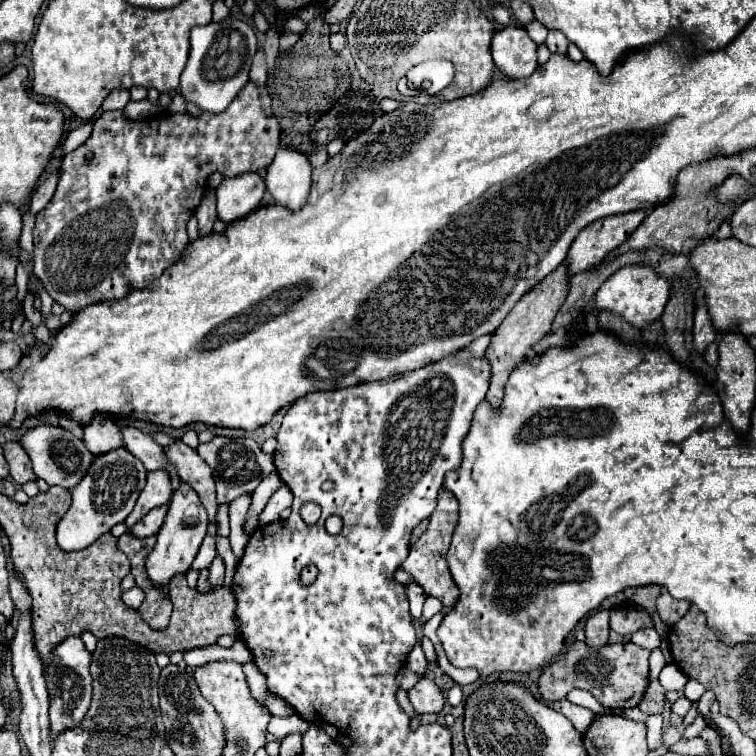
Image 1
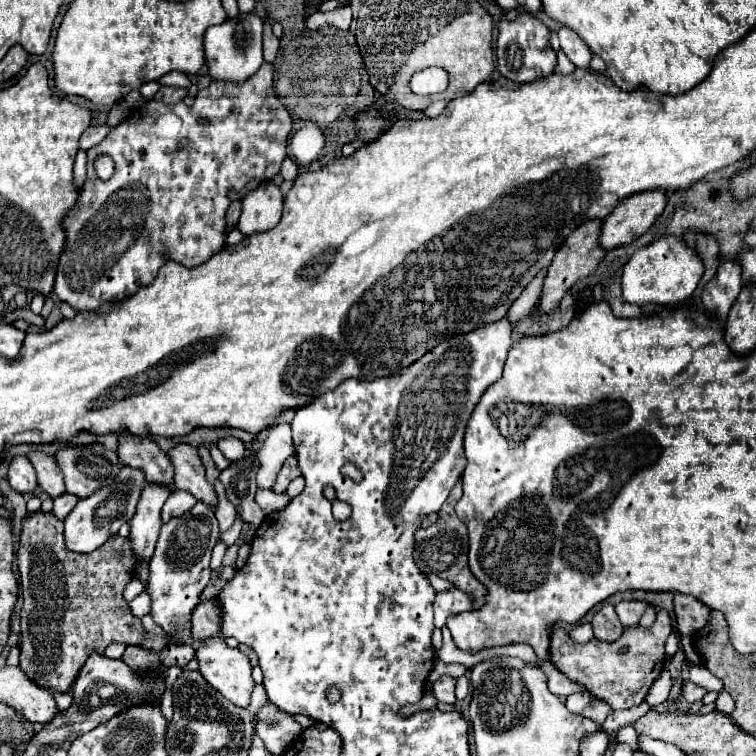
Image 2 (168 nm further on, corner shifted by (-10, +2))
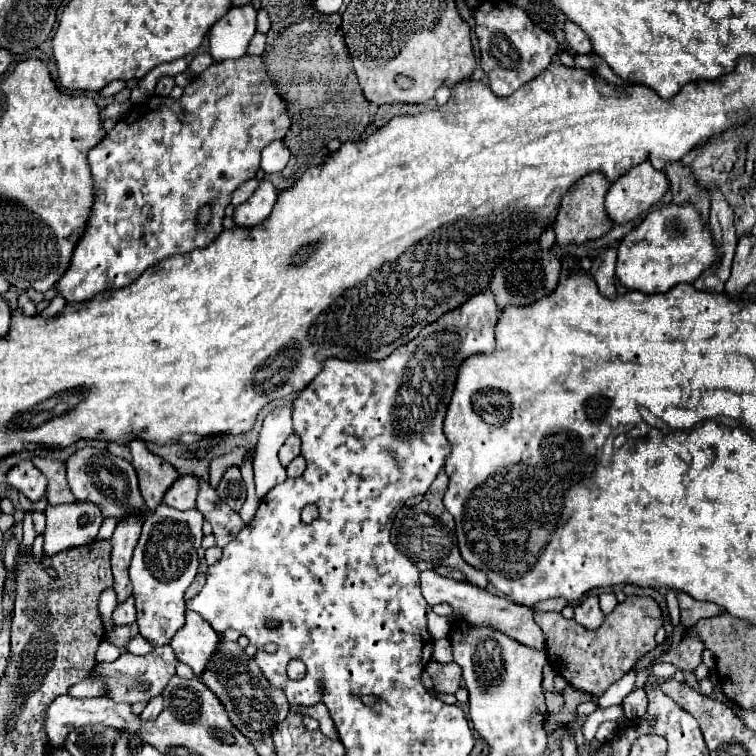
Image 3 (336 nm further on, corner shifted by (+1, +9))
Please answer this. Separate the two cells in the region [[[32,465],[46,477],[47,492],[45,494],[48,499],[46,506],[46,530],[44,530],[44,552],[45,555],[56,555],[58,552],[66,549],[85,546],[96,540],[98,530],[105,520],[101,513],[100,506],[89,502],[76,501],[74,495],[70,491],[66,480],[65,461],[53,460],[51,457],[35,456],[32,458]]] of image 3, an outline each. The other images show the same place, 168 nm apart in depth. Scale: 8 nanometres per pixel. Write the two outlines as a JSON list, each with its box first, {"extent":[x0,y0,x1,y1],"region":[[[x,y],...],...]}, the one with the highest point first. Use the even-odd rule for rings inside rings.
[{"extent":[31,456,76,506],"region":[[[35,456],[31,461],[32,465],[46,477],[45,497],[48,499],[48,504],[57,506],[76,501],[66,480],[65,461],[53,460],[51,457],[41,458],[40,456]]]},{"extent":[43,501,105,556],"region":[[[87,501],[57,506],[48,504],[45,509],[43,554],[50,556],[92,543],[98,536],[102,521],[105,520],[100,506]]]}]

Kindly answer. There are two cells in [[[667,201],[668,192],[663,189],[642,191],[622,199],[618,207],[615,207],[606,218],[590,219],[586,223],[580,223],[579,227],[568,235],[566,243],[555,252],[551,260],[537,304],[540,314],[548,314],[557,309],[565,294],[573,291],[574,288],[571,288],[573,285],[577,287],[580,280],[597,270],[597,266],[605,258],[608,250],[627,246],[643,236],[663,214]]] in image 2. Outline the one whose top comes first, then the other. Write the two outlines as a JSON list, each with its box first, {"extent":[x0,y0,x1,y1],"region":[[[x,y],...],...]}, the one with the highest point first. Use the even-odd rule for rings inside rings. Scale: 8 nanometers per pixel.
[{"extent":[601,189,668,250],"region":[[[652,189],[622,199],[611,214],[602,218],[601,246],[605,250],[627,246],[653,226],[663,214],[668,201],[668,192]]]},{"extent":[537,218,608,314],"region":[[[602,218],[590,219],[586,223],[580,223],[579,227],[576,227],[568,235],[566,243],[563,243],[563,246],[555,252],[537,304],[540,314],[548,314],[548,312],[557,309],[565,294],[573,291],[574,288],[571,288],[573,285],[577,287],[580,280],[592,275],[597,270],[600,261],[608,253],[608,250],[605,250],[600,243],[602,223]]]}]

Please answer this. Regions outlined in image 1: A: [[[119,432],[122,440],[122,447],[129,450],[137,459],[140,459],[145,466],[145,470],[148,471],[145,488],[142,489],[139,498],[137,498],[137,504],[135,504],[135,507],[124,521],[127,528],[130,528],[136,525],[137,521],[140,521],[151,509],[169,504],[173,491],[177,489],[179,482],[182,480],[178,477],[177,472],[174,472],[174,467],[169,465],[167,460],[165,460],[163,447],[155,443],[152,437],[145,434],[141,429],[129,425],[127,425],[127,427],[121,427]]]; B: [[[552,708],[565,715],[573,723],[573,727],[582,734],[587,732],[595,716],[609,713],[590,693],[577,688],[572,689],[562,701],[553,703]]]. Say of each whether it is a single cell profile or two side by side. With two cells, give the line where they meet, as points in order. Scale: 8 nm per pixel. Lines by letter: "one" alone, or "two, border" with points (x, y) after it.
A: two, border (148, 472), (156, 468), (164, 468), (170, 476), (173, 490)
B: two, border (565, 698), (574, 704), (585, 706), (596, 715)

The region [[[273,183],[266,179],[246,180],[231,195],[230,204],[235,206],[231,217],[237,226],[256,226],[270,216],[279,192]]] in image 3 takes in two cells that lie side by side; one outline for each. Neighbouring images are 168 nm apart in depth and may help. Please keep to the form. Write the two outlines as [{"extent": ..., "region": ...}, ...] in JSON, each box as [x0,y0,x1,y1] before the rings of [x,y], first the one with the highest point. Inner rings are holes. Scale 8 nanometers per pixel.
[{"extent":[230,177,259,206],"region":[[[255,177],[246,180],[244,183],[242,183],[242,185],[239,186],[237,191],[233,192],[233,195],[231,195],[230,204],[232,204],[232,206],[238,206],[239,204],[244,203],[247,198],[250,198],[250,196],[254,194],[258,184],[259,180],[257,180]]]},{"extent":[231,179,279,226],"region":[[[266,179],[261,180],[254,194],[244,203],[235,206],[231,217],[237,226],[256,226],[270,216],[279,192],[273,183]]]}]

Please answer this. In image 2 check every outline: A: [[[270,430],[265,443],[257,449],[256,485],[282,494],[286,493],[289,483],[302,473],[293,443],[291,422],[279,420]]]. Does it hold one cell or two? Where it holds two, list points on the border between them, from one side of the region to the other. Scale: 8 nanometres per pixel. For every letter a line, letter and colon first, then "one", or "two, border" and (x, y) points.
A: two, border (295, 454), (293, 453), (278, 470), (272, 489)

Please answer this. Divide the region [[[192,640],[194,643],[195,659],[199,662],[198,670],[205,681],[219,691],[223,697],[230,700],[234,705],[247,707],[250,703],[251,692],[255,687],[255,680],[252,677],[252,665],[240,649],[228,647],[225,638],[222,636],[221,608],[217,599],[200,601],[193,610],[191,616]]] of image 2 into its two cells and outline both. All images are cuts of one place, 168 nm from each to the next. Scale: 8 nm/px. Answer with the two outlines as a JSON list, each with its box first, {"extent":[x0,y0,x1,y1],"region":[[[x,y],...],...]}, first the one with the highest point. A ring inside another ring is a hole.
[{"extent":[191,599,222,643],"region":[[[217,599],[200,601],[193,610],[191,624],[193,643],[208,639],[210,636],[222,636],[221,608],[217,604]]]},{"extent":[194,636,256,707],"region":[[[210,636],[208,639],[199,640],[194,643],[194,651],[194,658],[199,662],[198,670],[205,681],[234,705],[247,707],[250,703],[251,692],[256,685],[252,677],[252,665],[247,655],[238,648],[228,647],[223,636]]]}]

